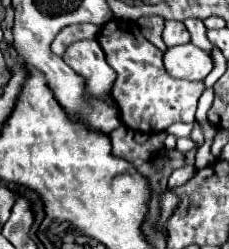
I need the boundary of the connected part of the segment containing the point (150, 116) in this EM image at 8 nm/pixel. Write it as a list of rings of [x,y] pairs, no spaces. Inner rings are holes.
[[[109,20],[101,28],[97,40],[107,56],[107,64],[117,72],[111,94],[117,102],[119,116],[127,128],[143,134],[157,134],[165,132],[175,122],[191,124],[195,120],[197,102],[205,88],[203,82],[171,78],[163,66],[163,52],[143,38],[135,22]]]

